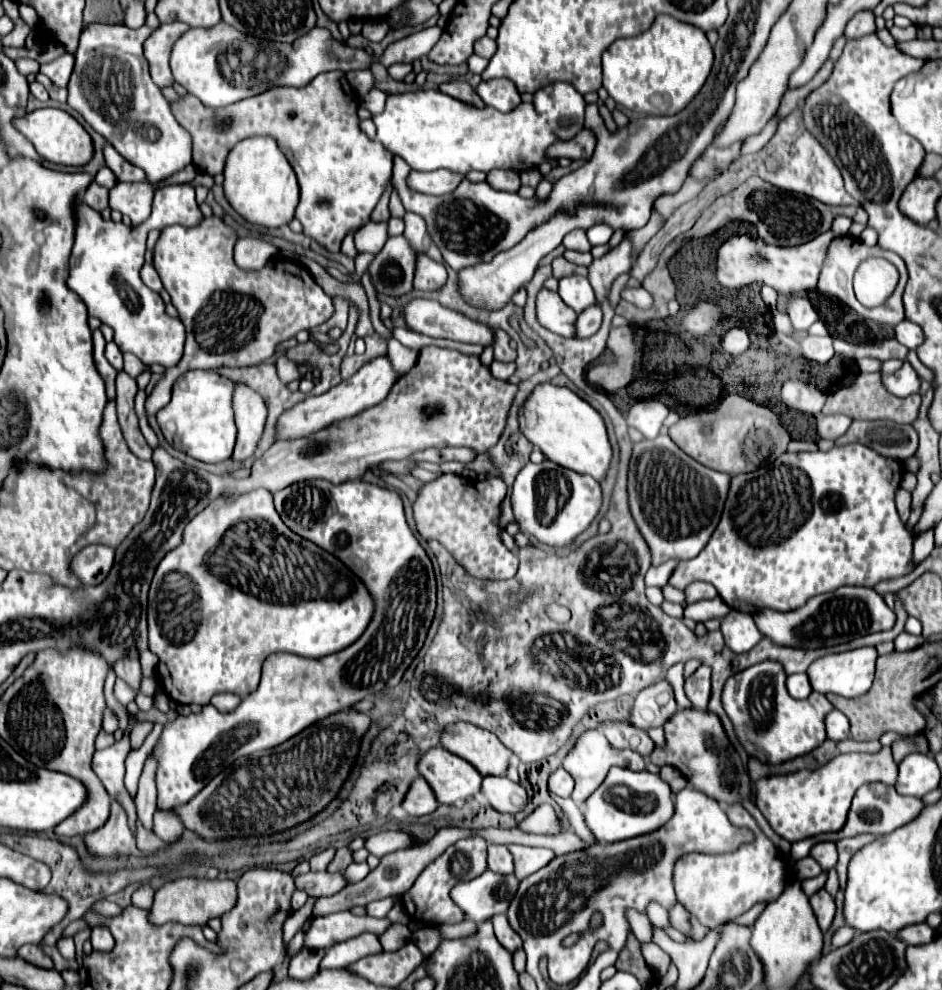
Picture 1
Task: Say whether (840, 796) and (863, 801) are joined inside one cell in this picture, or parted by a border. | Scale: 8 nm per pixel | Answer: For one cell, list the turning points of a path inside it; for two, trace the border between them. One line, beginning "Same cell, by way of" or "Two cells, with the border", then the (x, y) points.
Two cells, with the border (792, 844), (815, 835), (820, 835), (821, 833), (841, 830), (845, 826), (853, 797), (864, 784), (879, 782), (886, 784), (886, 786), (894, 786)

